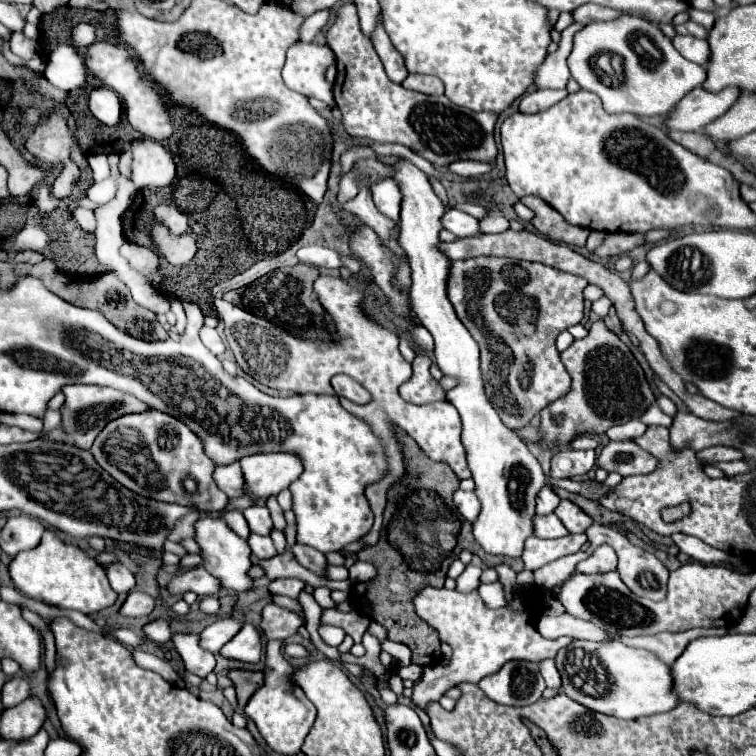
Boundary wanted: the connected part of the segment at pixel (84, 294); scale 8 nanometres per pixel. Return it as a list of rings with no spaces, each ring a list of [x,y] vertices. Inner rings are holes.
[[[42,260],[40,264],[34,264],[34,266],[14,264],[14,274],[18,274],[18,272],[24,274],[24,276],[34,276],[34,278],[42,280],[42,284],[46,288],[50,288],[50,292],[54,292],[56,296],[64,298],[66,302],[70,302],[74,306],[100,310],[108,320],[112,320],[112,324],[120,326],[122,330],[126,330],[132,336],[138,336],[142,340],[164,340],[164,338],[168,338],[162,324],[158,324],[156,314],[150,312],[148,308],[136,304],[130,296],[130,290],[118,280],[118,276],[114,272],[106,272],[106,274],[102,274],[100,278],[96,278],[92,282],[74,282],[68,276],[64,276],[62,272],[58,272],[56,264],[52,260]]]

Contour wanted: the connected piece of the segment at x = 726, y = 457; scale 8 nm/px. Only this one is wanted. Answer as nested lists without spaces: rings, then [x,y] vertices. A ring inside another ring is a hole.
[[[714,446],[706,448],[698,454],[698,460],[708,460],[708,462],[730,462],[730,460],[744,460],[744,454],[738,448],[730,446]]]

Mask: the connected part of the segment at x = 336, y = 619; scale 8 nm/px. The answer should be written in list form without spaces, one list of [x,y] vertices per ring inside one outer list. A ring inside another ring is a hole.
[[[324,610],[322,624],[334,624],[340,626],[346,634],[354,638],[354,642],[362,642],[362,636],[370,624],[370,618],[352,610],[352,612],[340,612],[340,610]]]

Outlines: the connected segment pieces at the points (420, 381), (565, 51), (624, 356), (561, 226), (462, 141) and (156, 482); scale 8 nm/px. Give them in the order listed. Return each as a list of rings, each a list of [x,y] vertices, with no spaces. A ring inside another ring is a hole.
[[[416,354],[412,362],[412,378],[400,386],[400,396],[412,404],[432,404],[446,400],[438,382],[430,376],[430,358],[426,354]]]
[[[582,24],[568,26],[562,32],[562,38],[558,42],[558,50],[548,54],[544,58],[544,62],[536,68],[536,72],[534,72],[534,86],[538,90],[542,90],[542,88],[562,88],[568,82],[570,72],[568,72],[568,66],[566,66],[566,58],[568,58],[570,48],[572,48],[572,36],[580,28],[582,28]]]
[[[602,320],[594,322],[588,336],[574,340],[568,350],[560,354],[562,364],[572,376],[572,388],[566,396],[548,404],[540,412],[540,442],[542,450],[556,450],[560,444],[568,444],[578,434],[604,434],[614,424],[624,424],[632,418],[640,418],[654,402],[656,396],[644,380],[644,370],[632,356],[630,348],[610,332]]]
[[[526,196],[522,198],[522,202],[534,210],[534,228],[538,232],[542,232],[544,236],[558,240],[558,242],[566,242],[572,246],[584,246],[586,238],[590,234],[590,230],[584,230],[580,226],[570,226],[564,216],[560,216],[552,206],[548,206],[546,202],[542,202],[536,196]]]
[[[352,2],[342,4],[336,12],[334,24],[324,32],[326,44],[336,54],[338,76],[334,82],[334,100],[344,116],[344,128],[350,136],[370,138],[376,142],[398,142],[412,152],[424,156],[434,166],[448,166],[456,160],[494,162],[494,124],[492,112],[470,112],[450,104],[446,96],[428,96],[414,90],[406,90],[402,84],[392,82],[376,54],[372,40],[362,34],[356,6]]]
[[[146,410],[110,420],[98,434],[90,452],[98,466],[102,466],[114,480],[132,492],[138,492],[140,496],[174,504],[178,502],[198,510],[222,510],[226,506],[228,496],[222,490],[216,490],[216,500],[212,500],[210,486],[214,484],[214,464],[202,452],[202,442],[198,442],[198,436],[194,436],[186,424],[178,422],[170,414]],[[186,480],[192,482],[192,492],[188,490]]]

